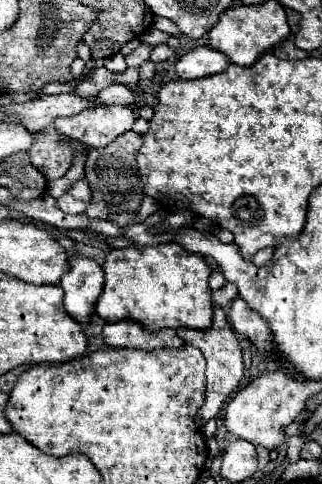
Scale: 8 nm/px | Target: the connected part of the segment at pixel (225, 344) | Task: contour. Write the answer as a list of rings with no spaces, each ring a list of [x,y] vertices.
[[[215,306],[215,314],[213,314],[213,326],[209,330],[177,328],[177,336],[185,344],[191,344],[191,346],[199,348],[203,352],[205,360],[207,360],[207,394],[205,394],[205,404],[203,404],[201,412],[197,414],[197,418],[205,424],[207,420],[219,416],[221,404],[237,388],[237,384],[243,378],[243,352],[241,352],[241,344],[239,344],[237,334],[229,326],[225,312],[221,308],[217,308],[217,306]]]

